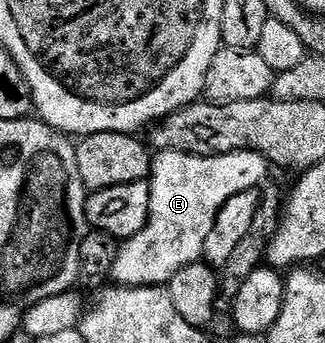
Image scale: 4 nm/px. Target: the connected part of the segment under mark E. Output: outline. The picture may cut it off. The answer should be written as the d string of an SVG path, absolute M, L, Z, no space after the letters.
M156 152L152 157L152 170L146 181L150 190L150 214L142 230L138 230L138 234L134 234L129 240L123 241L119 245L116 257L112 259L111 279L119 287L122 288L154 288L157 286L167 285L168 281L174 278L174 274L178 274L178 270L182 270L191 264L201 263L204 247L206 246L206 237L210 235L210 229L214 227L218 210L222 210L222 206L226 206L226 202L230 202L230 198L234 198L234 194L242 194L251 188L259 189L260 183L264 180L264 175L270 171L270 165L263 156L256 152L235 152L234 154L222 154L221 156L191 156L190 154L182 154L181 152Z

